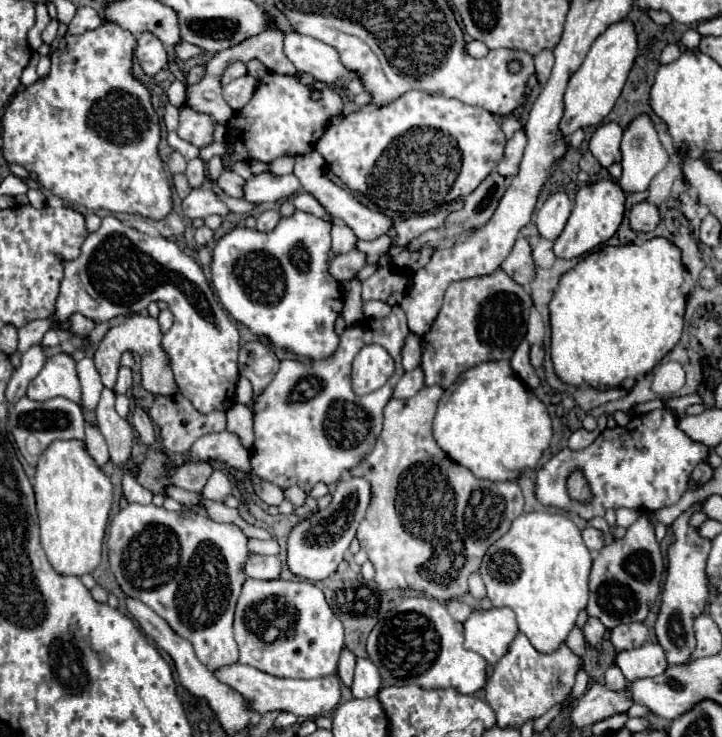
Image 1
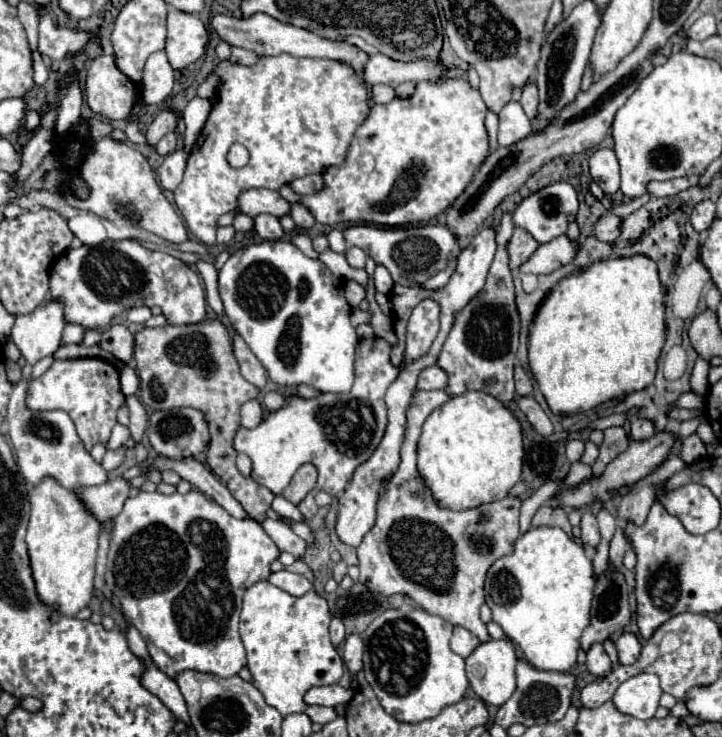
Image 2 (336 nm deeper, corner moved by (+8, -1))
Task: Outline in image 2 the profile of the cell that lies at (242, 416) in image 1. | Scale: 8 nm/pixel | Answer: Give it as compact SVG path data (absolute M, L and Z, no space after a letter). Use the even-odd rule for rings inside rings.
M252 399L252 401L242 405L240 415L242 415L242 421L240 421L242 427L248 427L248 429L256 427L260 423L260 419L262 419L262 407L260 407L260 403L256 399Z

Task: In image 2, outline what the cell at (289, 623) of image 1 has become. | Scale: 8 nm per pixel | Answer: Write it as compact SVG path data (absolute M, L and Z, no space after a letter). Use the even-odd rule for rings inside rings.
M258 581L246 589L240 613L240 637L248 653L246 667L254 677L254 687L280 715L304 711L302 697L310 687L332 685L342 677L344 663L328 637L330 619L328 603L316 589L302 597L294 597L268 581Z

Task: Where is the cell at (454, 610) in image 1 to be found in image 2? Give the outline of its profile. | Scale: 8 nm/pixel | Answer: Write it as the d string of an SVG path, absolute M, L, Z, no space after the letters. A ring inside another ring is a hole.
M454 627L452 639L450 639L450 647L452 647L454 653L458 653L460 657L468 657L478 643L480 643L478 637L472 635L468 629L464 629L464 627Z

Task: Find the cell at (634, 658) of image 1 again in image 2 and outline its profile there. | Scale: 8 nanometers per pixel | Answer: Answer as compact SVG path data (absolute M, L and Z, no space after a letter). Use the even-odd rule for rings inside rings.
M640 673L624 681L616 689L612 701L622 713L628 713L638 719L652 719L658 709L660 695L662 689L658 677L654 673Z

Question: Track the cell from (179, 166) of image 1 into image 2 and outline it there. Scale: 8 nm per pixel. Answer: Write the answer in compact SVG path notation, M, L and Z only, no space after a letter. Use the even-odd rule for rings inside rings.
M174 151L164 157L164 163L158 167L158 181L164 189L174 191L180 185L182 173L186 169L186 159L188 159L186 151Z

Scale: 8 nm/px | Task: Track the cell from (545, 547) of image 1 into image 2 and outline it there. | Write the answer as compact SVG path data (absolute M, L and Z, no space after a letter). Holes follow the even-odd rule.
M534 527L520 535L514 551L496 559L486 573L486 605L492 609L492 621L498 623L506 637L520 645L526 661L544 671L570 671L576 663L582 629L590 623L590 605L594 593L594 569L580 543L570 539L560 527Z

